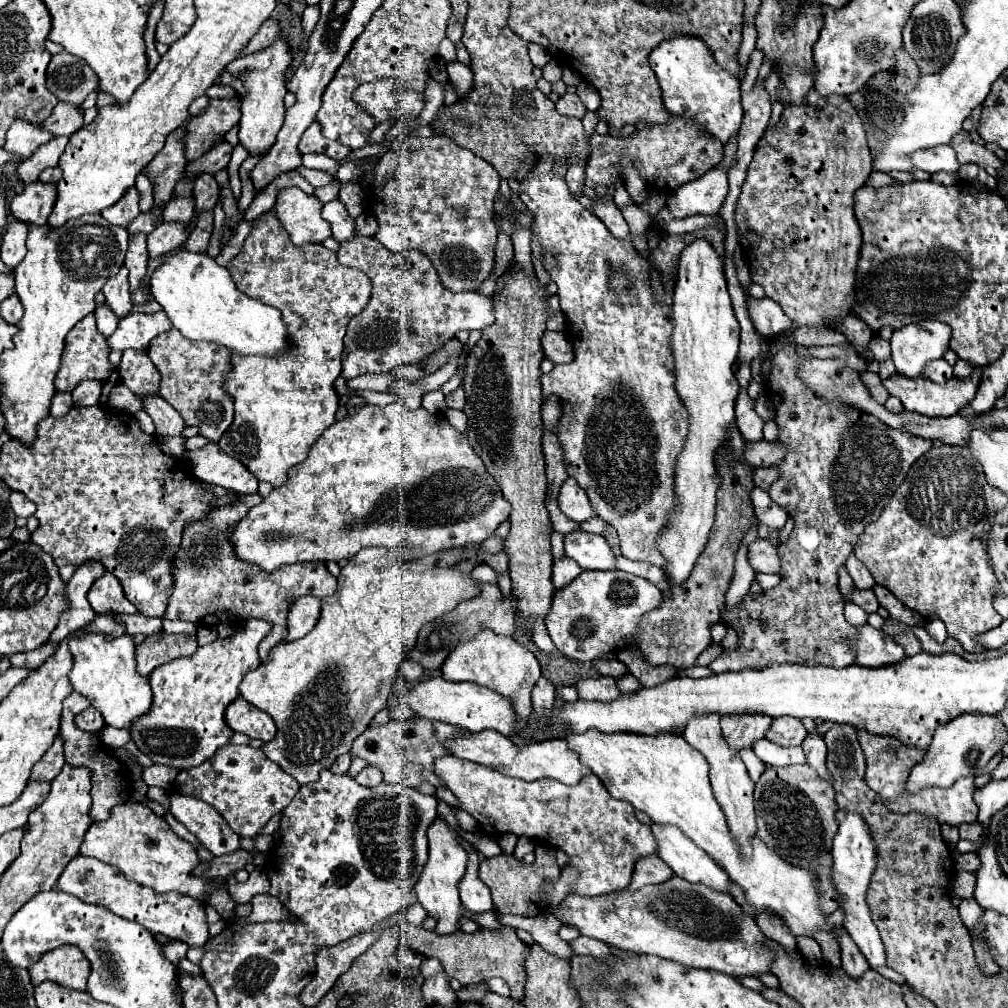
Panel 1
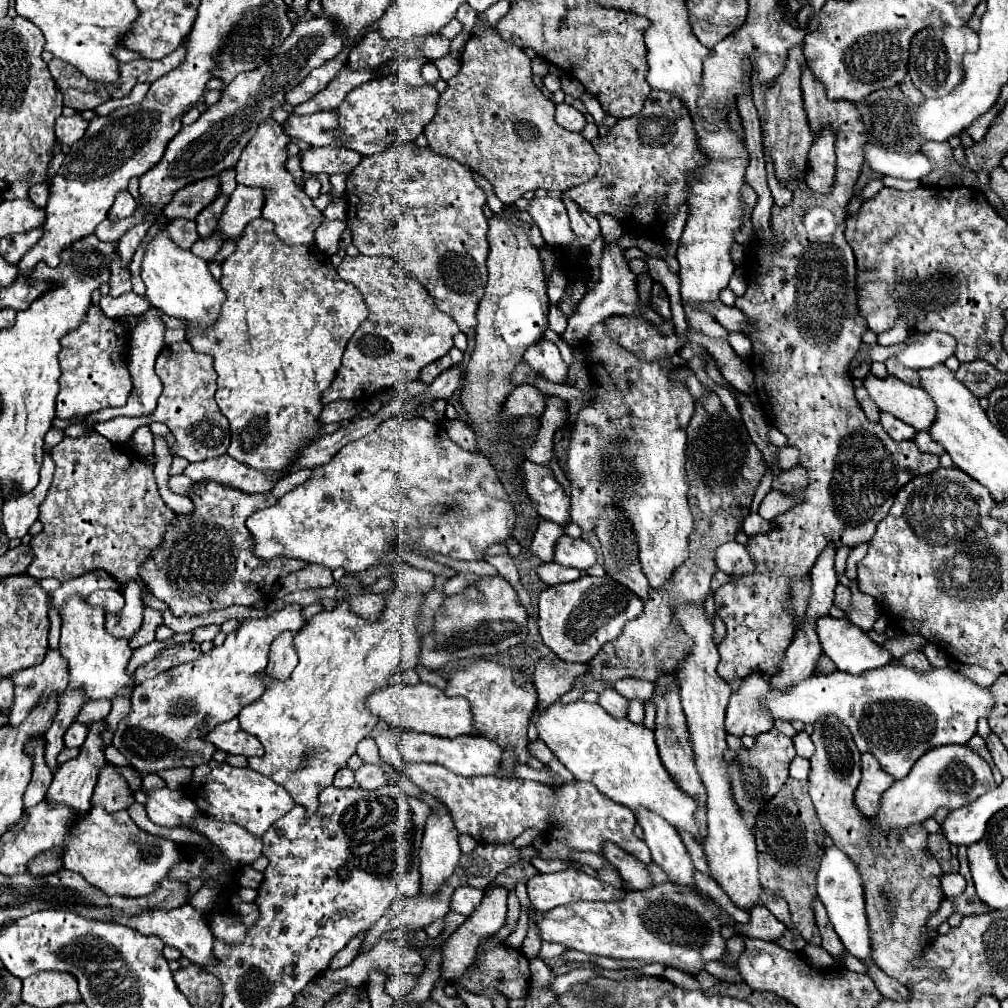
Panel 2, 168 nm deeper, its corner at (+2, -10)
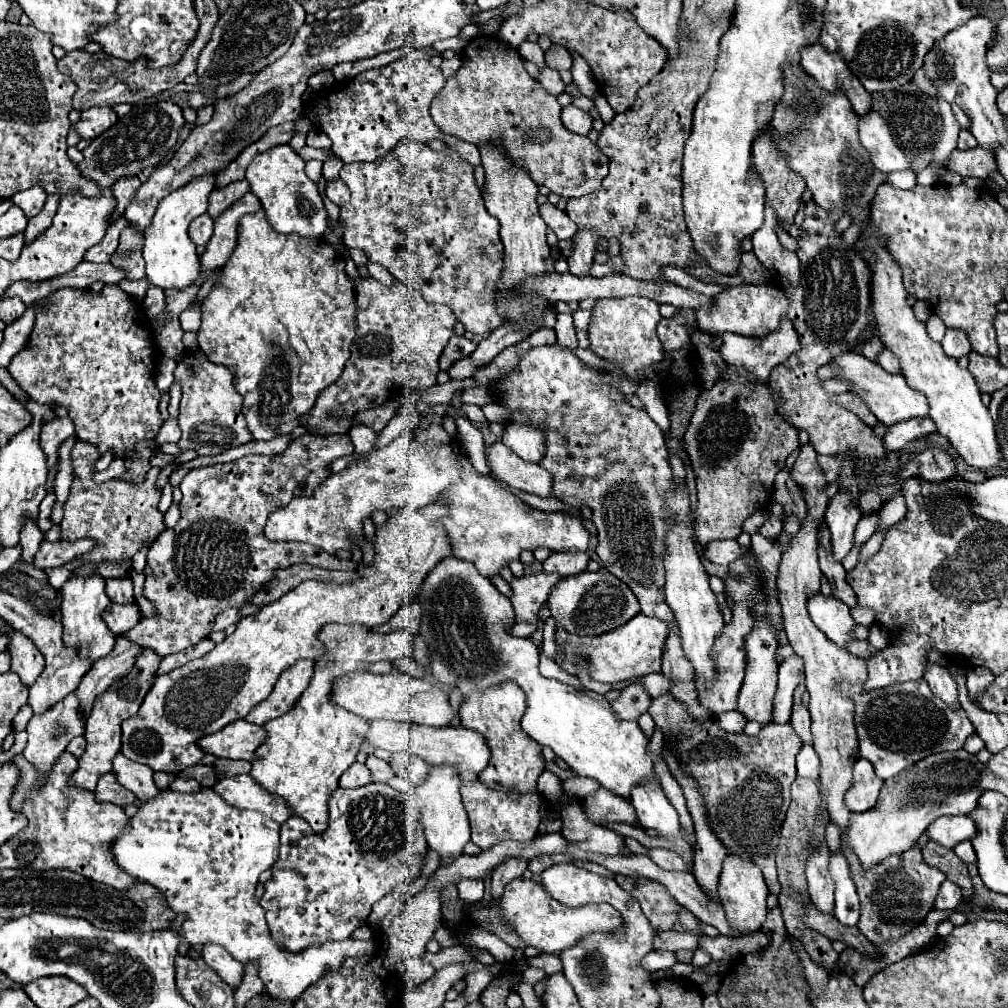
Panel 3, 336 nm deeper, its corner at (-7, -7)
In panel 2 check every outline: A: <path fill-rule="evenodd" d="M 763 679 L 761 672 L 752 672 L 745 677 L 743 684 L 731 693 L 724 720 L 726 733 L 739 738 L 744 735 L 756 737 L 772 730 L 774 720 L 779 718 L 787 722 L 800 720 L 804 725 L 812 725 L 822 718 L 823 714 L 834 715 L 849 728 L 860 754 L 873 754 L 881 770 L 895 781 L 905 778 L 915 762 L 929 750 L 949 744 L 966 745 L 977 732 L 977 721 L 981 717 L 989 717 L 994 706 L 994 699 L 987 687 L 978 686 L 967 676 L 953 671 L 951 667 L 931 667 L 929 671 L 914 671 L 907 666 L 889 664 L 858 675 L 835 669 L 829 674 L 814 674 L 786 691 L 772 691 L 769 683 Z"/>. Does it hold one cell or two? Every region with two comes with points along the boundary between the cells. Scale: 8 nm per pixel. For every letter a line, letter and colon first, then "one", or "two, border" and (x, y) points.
A: two, border (771, 690), (763, 697), (762, 706), (774, 719)

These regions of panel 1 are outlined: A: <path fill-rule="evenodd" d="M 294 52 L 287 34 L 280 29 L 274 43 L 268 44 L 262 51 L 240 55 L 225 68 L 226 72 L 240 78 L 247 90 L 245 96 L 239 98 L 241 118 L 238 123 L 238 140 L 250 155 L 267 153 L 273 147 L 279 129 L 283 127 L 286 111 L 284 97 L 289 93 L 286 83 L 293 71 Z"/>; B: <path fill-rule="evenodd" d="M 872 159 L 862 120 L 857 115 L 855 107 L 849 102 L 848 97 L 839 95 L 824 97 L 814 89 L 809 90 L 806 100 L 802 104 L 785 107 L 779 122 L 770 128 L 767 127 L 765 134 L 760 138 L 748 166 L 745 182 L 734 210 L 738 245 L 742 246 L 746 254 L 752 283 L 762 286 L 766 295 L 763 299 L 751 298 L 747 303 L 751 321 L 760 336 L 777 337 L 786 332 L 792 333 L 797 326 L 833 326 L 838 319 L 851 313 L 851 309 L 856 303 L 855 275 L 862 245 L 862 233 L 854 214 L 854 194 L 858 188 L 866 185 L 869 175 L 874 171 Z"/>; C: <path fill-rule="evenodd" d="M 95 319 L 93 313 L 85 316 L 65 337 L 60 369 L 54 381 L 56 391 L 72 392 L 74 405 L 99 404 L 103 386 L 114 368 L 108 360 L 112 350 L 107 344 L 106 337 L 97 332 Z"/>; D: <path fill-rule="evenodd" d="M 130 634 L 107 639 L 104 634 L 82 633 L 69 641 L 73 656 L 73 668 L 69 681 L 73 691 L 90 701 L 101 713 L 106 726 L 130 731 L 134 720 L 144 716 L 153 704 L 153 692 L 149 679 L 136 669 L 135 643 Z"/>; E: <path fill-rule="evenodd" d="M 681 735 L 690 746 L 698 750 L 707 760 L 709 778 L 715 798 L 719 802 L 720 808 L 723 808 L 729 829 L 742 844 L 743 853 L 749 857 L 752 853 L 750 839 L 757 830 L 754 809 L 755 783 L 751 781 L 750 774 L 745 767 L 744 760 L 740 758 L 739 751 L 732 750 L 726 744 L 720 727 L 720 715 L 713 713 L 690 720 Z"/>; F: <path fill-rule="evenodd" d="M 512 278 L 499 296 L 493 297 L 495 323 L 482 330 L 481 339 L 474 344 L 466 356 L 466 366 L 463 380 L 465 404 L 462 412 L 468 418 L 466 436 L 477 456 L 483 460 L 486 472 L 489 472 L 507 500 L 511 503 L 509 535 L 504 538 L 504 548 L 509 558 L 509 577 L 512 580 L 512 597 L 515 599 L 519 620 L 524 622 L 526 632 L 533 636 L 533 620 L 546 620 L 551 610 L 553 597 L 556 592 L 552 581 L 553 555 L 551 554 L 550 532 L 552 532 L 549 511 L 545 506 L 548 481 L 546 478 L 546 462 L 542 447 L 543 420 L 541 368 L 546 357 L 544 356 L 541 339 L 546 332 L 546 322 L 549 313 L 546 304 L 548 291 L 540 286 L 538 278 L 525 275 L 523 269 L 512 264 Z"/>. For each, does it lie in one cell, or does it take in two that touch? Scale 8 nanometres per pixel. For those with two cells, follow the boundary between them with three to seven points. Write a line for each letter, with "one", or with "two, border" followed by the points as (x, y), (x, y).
A: one
B: two, border (766, 297), (770, 297), (796, 326)
C: two, border (105, 381), (95, 378), (85, 379), (72, 391)
D: one
E: one
F: one

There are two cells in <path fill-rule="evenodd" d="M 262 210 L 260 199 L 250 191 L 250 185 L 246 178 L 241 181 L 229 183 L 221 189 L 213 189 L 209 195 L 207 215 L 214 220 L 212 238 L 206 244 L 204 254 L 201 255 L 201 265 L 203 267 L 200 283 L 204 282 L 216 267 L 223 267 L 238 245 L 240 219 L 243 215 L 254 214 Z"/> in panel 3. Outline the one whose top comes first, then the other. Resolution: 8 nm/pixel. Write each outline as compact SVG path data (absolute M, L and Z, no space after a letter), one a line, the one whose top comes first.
M246 178L229 183L226 187L221 187L221 189L213 189L209 195L207 215L212 220L216 220L218 215L221 215L223 211L232 206L232 203L237 202L248 191L250 191L250 185L247 183Z
M248 191L243 197L238 199L237 202L232 203L231 207L228 207L226 211L223 211L221 215L218 215L213 223L212 238L206 244L204 254L201 255L201 265L203 267L200 283L204 282L210 275L213 269L216 267L223 267L230 258L230 255L234 252L235 246L238 245L240 219L243 215L254 214L257 211L262 210L262 203L260 199Z

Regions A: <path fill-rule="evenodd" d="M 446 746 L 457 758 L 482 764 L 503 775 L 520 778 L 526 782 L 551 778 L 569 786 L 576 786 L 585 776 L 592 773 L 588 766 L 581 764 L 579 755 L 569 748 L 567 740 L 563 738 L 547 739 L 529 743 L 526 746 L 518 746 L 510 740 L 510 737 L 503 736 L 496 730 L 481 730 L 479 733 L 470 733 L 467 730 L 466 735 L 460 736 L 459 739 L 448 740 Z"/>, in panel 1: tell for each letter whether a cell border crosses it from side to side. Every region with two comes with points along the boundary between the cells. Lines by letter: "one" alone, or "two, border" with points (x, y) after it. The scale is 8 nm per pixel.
A: one

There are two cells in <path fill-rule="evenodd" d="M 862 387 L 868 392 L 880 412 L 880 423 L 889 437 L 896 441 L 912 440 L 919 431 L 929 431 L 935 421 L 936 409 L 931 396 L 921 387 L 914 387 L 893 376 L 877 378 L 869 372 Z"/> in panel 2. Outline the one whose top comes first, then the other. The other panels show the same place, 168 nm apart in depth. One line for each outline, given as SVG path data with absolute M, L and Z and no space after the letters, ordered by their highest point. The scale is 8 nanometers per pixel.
M869 372L862 387L868 392L880 413L892 414L917 432L929 431L936 409L931 396L921 387L914 387L893 376L877 378Z
M880 413L880 423L889 437L896 441L912 440L914 441L917 430L902 420L898 420L892 414Z

